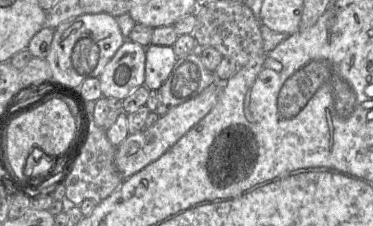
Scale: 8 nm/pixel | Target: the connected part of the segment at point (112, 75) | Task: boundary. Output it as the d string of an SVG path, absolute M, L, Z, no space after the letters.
M126 39L123 45L107 63L104 71L99 76L100 89L105 98L124 100L134 90L144 86L145 82L146 48Z

